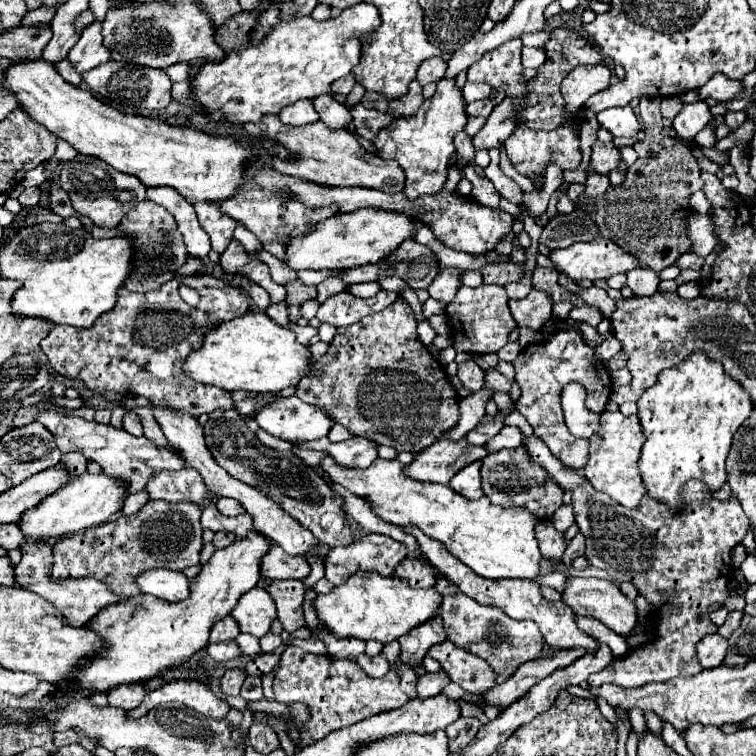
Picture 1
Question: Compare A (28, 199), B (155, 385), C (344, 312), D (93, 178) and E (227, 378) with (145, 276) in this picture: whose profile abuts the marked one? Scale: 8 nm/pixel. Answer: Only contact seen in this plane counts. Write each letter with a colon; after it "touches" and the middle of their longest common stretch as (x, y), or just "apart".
A: apart
B: touches (145, 292)
C: apart
D: touches (127, 213)
E: apart

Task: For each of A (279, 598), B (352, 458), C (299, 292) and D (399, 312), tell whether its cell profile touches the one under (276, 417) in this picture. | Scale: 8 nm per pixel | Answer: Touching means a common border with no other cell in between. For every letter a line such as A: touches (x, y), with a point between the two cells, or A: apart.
A: apart
B: touches (311, 439)
C: apart
D: touches (316, 406)

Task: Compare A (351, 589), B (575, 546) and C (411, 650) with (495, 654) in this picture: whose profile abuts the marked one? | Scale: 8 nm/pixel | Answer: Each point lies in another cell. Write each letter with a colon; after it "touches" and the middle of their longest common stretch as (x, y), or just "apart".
A: touches (439, 605)
B: apart
C: touches (443, 626)

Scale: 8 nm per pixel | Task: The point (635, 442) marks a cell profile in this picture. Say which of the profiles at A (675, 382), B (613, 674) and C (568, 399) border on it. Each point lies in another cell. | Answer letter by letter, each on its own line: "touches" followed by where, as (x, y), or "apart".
A: touches (640, 454)
B: touches (609, 494)
C: touches (599, 427)

